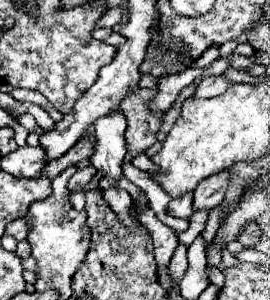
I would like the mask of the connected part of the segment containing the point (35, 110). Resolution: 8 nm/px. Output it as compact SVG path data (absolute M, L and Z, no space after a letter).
M30 104L30 114L36 118L38 126L44 130L44 132L50 132L50 128L54 128L54 120L36 104Z

